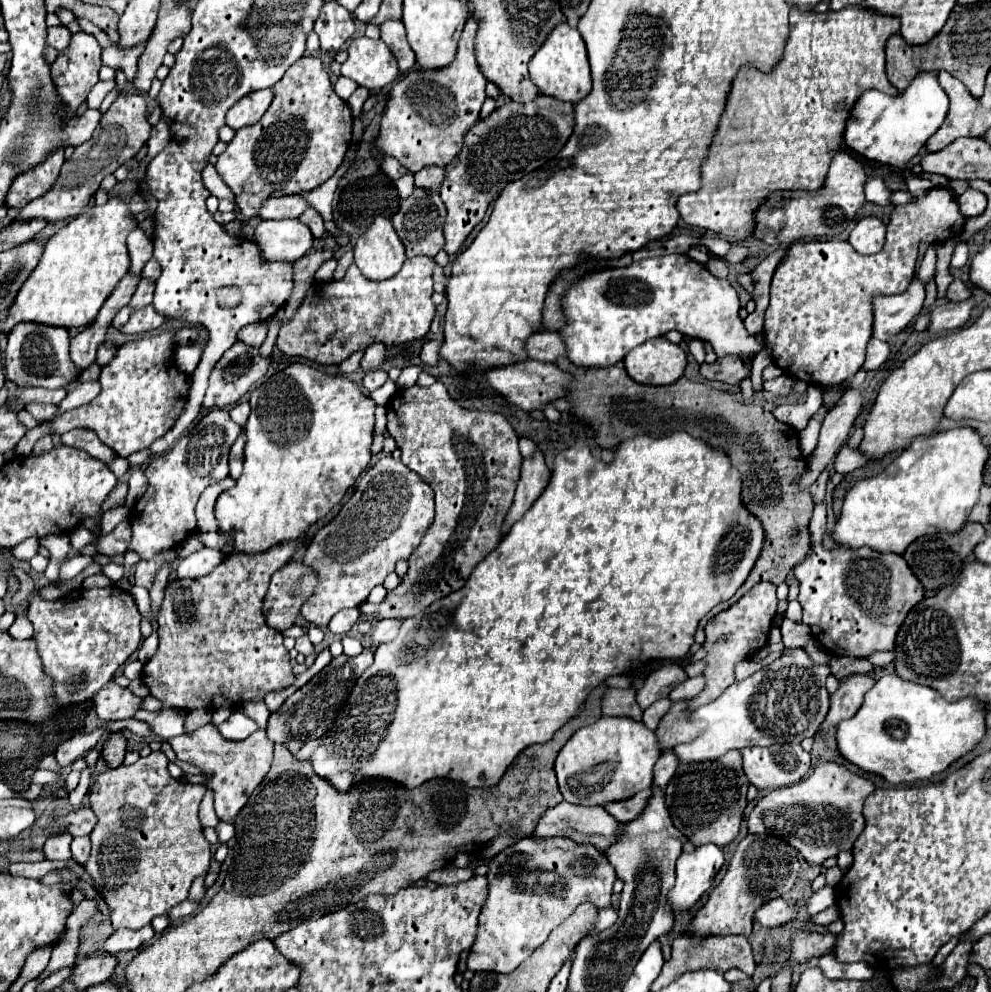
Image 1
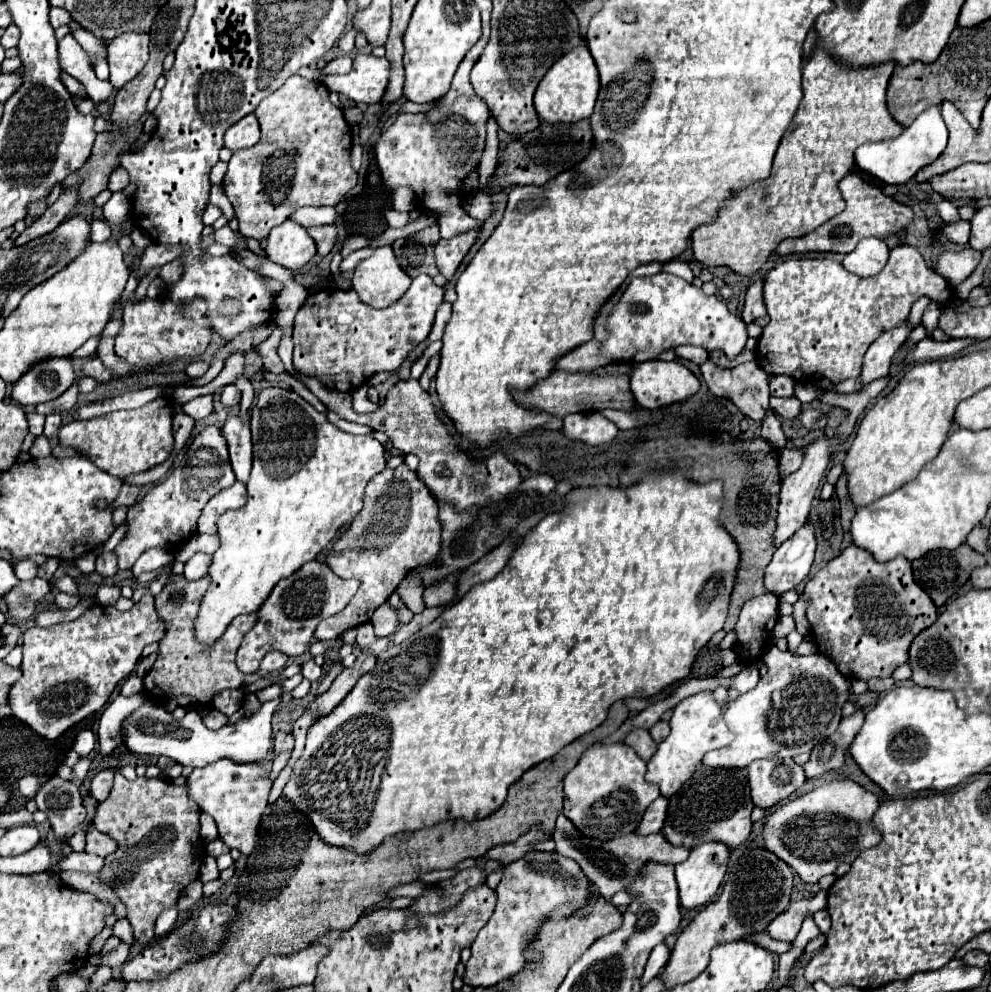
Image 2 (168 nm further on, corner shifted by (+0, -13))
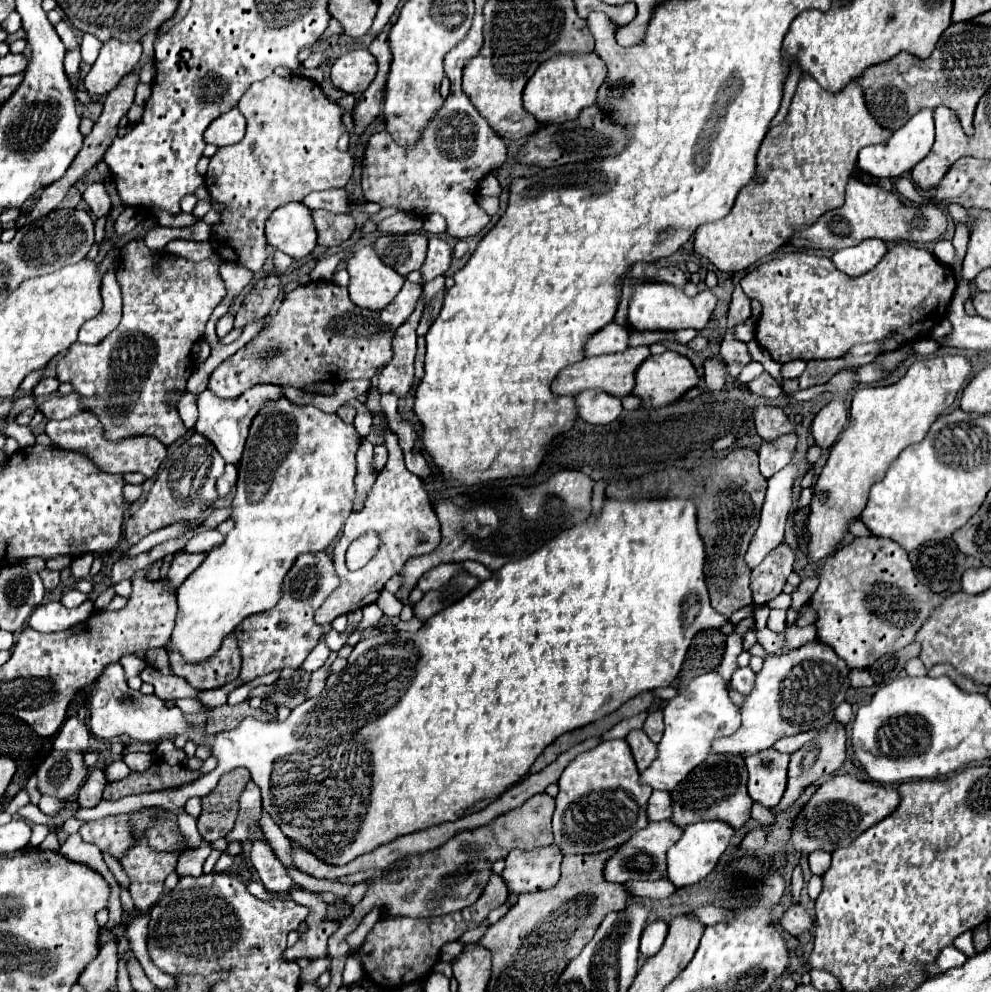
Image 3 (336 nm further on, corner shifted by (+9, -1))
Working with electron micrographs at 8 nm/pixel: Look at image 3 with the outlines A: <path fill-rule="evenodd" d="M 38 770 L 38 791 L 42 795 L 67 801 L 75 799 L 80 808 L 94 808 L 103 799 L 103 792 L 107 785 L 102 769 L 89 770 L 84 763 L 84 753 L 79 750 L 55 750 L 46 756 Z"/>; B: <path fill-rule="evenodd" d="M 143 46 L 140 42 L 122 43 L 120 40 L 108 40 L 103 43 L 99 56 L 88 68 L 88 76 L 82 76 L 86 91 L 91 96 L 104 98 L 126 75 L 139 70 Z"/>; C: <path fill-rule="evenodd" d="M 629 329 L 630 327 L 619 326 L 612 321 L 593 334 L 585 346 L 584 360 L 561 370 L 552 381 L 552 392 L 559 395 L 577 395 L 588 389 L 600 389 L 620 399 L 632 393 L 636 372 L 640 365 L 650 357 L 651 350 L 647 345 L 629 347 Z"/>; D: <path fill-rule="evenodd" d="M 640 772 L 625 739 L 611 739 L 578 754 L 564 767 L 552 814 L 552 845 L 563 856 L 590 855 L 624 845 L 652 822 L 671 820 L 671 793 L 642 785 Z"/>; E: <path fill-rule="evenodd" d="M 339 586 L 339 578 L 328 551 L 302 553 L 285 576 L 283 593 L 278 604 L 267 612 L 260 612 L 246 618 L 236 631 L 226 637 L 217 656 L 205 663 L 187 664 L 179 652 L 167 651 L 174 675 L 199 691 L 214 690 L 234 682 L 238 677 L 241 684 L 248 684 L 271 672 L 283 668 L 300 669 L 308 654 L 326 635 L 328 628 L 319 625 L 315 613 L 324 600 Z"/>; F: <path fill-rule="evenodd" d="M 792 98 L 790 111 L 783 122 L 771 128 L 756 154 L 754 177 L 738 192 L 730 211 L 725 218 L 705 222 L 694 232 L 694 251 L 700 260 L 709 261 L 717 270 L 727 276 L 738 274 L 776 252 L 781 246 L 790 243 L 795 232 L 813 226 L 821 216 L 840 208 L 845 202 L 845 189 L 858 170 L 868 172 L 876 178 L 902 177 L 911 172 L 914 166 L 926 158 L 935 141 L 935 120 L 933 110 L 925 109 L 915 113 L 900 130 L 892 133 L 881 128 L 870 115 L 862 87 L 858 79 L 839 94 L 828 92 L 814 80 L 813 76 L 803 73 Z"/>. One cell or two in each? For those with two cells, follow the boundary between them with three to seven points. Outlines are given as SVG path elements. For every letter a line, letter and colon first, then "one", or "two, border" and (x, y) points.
A: two, border (90, 770), (76, 791), (75, 798)
B: one
C: two, border (629, 347), (614, 353), (603, 353), (586, 357)
D: two, border (653, 790), (649, 795), (646, 806), (646, 814), (651, 820)
E: two, border (235, 633), (241, 655), (239, 676)
F: two, border (893, 133), (883, 143), (866, 145), (857, 154), (857, 167)

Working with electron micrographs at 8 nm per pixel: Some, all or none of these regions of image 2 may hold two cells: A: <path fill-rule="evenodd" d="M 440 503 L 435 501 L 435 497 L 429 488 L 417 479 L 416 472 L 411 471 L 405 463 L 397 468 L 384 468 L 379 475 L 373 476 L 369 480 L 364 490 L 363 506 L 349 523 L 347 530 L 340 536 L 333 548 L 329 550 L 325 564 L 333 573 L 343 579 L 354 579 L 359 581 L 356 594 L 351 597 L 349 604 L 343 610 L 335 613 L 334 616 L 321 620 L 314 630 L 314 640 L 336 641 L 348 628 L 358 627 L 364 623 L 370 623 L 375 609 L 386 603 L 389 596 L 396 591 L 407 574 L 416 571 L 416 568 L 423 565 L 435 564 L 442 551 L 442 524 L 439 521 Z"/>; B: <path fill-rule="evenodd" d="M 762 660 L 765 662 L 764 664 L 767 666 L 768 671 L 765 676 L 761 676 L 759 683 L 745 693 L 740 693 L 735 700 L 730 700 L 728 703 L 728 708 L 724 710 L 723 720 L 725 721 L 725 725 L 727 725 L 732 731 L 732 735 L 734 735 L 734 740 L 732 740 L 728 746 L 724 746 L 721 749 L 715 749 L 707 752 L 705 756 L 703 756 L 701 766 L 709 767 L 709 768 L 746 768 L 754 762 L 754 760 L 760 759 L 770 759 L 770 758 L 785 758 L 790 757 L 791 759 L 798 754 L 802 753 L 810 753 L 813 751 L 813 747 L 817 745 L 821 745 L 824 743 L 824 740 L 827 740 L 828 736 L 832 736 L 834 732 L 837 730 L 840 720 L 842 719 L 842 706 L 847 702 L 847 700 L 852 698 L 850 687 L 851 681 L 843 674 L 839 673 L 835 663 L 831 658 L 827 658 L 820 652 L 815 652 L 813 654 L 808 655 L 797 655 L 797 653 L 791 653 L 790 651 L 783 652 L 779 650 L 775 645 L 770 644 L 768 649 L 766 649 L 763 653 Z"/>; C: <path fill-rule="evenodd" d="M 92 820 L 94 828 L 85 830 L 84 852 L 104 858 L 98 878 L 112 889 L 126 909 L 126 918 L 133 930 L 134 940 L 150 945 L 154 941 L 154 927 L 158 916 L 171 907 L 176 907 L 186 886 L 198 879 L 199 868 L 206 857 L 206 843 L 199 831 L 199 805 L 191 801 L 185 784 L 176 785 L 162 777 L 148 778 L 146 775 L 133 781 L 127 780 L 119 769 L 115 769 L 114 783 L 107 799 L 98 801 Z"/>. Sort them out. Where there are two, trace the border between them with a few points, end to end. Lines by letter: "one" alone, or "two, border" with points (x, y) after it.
A: one
B: one
C: two, border (94, 826), (115, 841), (113, 851), (103, 857)

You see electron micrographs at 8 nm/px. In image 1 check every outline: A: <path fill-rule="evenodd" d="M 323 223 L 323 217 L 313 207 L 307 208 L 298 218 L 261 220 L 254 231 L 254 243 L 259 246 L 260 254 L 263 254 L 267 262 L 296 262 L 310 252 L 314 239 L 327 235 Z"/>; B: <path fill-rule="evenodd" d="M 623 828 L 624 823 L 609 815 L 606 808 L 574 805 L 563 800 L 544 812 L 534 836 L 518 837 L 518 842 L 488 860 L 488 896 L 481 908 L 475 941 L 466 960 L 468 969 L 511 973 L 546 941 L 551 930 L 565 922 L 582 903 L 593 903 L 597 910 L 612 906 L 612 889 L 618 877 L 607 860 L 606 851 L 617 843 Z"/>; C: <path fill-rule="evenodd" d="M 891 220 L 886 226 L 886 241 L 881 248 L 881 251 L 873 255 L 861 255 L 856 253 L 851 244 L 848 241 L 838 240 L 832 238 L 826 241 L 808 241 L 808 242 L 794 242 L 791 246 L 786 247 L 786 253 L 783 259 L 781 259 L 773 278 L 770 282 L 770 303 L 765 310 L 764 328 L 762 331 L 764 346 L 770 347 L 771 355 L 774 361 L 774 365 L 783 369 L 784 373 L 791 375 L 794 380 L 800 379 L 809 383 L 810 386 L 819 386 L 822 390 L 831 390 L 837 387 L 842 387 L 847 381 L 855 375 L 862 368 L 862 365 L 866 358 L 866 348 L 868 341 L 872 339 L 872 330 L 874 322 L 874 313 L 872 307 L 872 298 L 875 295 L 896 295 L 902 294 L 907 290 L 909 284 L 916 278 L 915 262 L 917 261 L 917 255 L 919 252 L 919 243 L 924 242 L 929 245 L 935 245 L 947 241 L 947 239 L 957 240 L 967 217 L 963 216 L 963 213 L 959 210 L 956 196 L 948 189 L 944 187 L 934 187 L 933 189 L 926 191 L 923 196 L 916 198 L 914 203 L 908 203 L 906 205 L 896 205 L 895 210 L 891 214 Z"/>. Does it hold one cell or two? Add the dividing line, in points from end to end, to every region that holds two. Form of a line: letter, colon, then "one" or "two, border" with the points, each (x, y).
A: two, border (298, 217), (307, 227), (314, 238)
B: two, border (534, 836), (566, 836), (576, 842), (590, 844), (605, 854)
C: one

